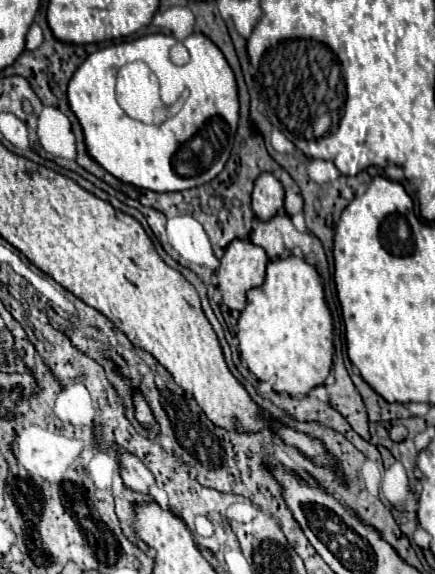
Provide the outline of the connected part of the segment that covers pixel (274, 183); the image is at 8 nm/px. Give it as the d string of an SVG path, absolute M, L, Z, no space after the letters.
M262 173L254 181L254 193L252 193L252 209L258 219L272 219L280 209L284 207L284 189L282 183L270 175Z

